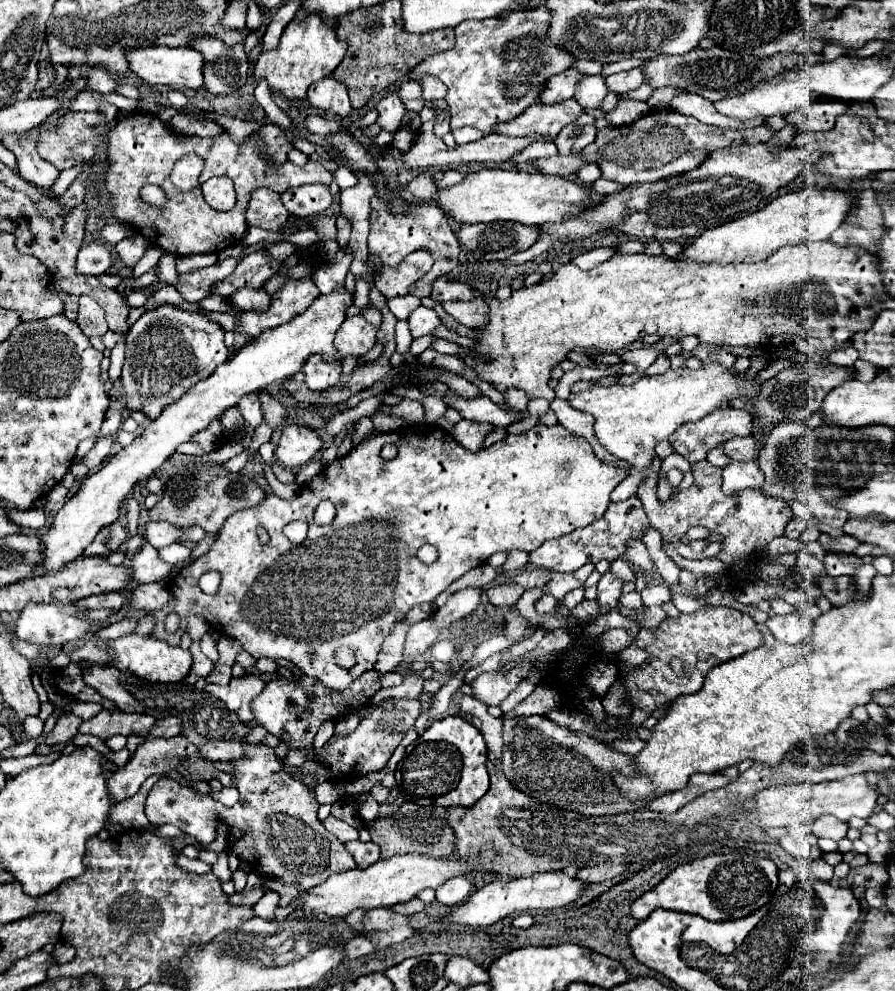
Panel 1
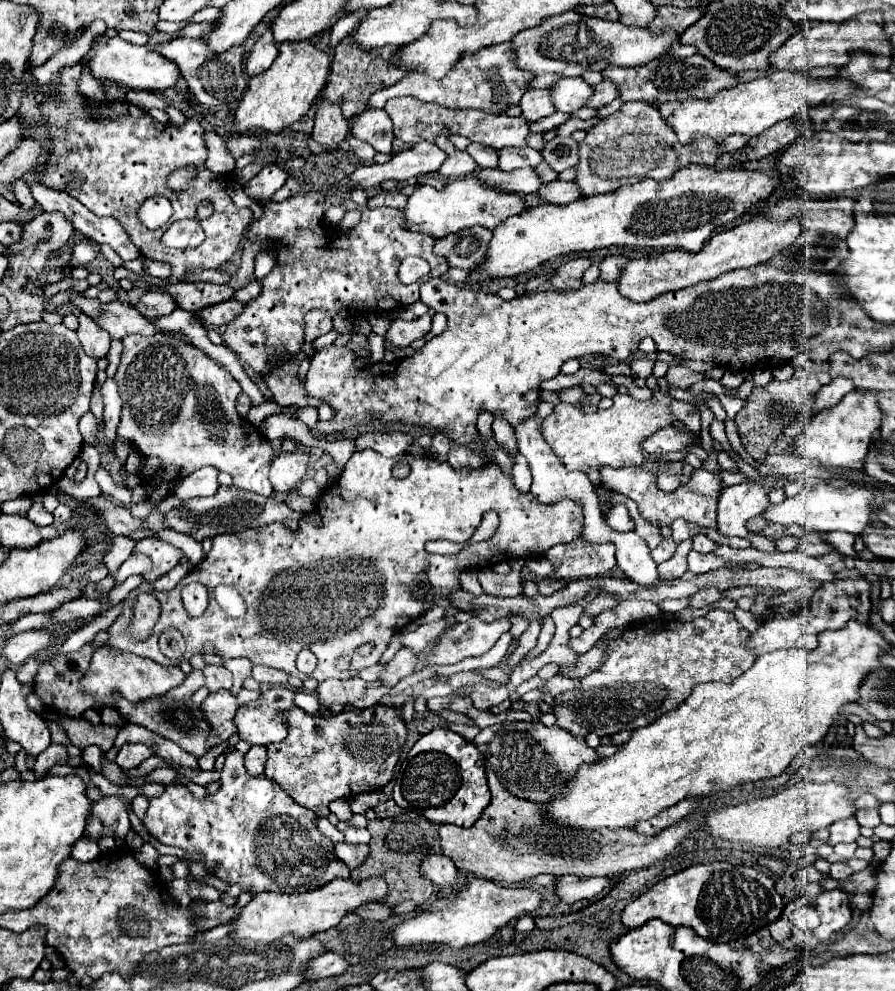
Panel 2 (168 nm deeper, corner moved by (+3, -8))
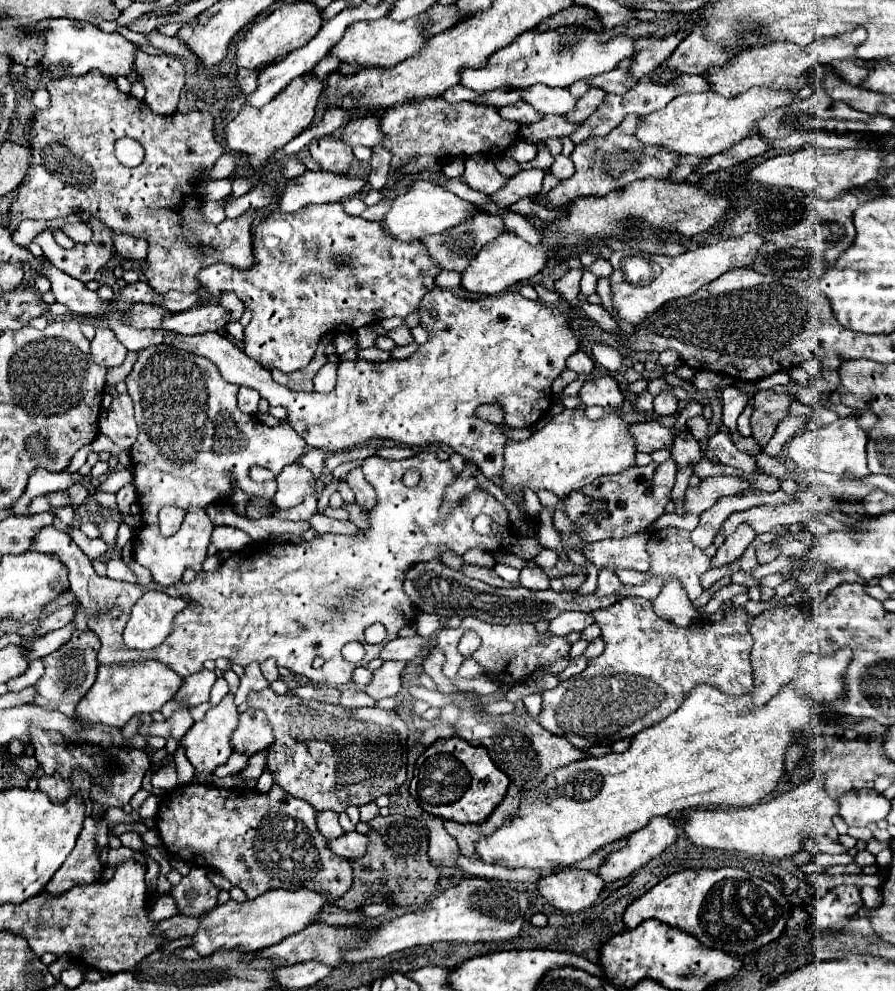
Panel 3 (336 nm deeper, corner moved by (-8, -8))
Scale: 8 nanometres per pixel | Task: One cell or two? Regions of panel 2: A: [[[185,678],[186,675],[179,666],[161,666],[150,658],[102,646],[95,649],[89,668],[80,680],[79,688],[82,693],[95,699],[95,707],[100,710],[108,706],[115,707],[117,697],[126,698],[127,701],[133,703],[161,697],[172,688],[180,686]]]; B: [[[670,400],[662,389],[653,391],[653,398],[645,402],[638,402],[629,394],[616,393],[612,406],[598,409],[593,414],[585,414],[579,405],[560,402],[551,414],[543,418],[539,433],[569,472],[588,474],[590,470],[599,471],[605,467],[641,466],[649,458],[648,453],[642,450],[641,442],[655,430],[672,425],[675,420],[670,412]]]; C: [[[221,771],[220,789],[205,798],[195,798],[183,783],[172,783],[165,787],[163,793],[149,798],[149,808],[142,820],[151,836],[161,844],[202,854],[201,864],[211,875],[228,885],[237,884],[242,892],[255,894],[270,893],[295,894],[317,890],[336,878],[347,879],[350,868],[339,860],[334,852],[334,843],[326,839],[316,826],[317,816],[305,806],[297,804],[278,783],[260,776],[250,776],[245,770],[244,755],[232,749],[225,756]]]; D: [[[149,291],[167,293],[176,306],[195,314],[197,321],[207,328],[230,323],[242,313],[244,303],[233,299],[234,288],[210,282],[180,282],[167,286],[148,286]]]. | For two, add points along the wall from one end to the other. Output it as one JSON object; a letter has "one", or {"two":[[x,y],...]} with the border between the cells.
{"A":"one","B":"one","C":"one","D":{"two":[[232,299],[226,299],[205,306],[195,315]]}}

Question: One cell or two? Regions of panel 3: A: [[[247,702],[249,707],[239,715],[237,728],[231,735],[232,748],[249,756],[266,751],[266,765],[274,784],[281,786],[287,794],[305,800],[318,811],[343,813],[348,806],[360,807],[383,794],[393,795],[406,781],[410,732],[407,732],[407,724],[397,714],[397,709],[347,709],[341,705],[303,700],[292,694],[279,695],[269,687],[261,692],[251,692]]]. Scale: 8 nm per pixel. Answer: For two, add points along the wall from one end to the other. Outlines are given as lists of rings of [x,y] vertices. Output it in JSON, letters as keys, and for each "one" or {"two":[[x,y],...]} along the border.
{"A":{"two":[[249,707],[261,709],[271,725],[273,740],[266,750]]}}

